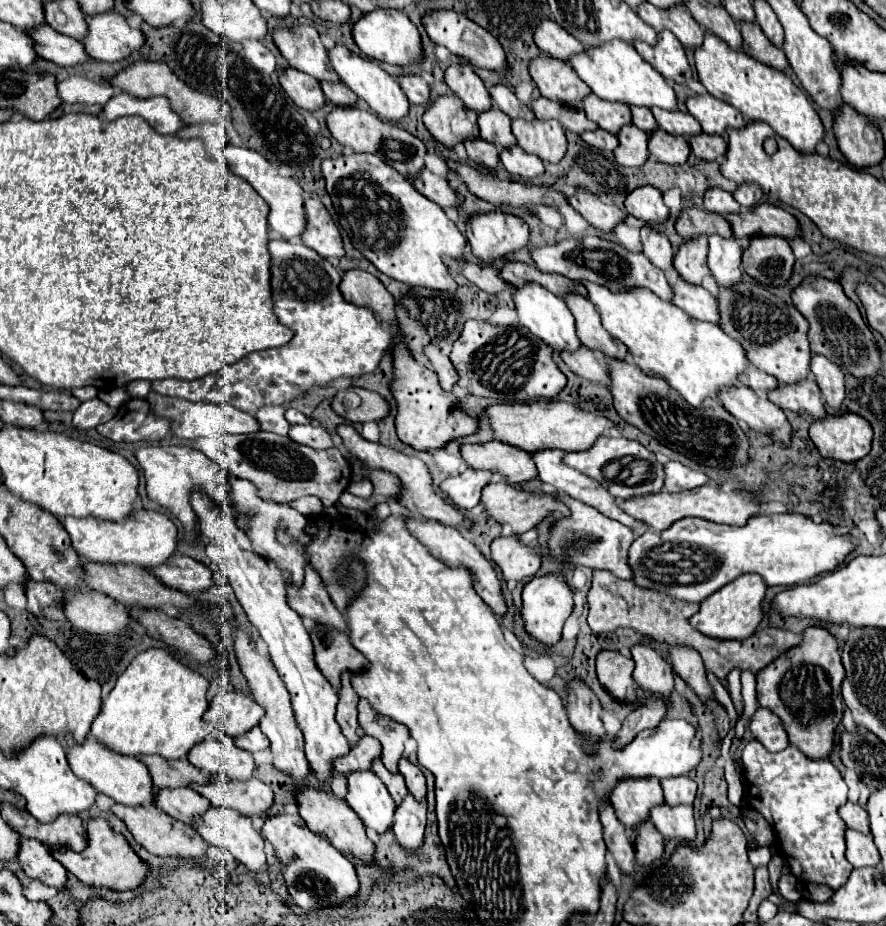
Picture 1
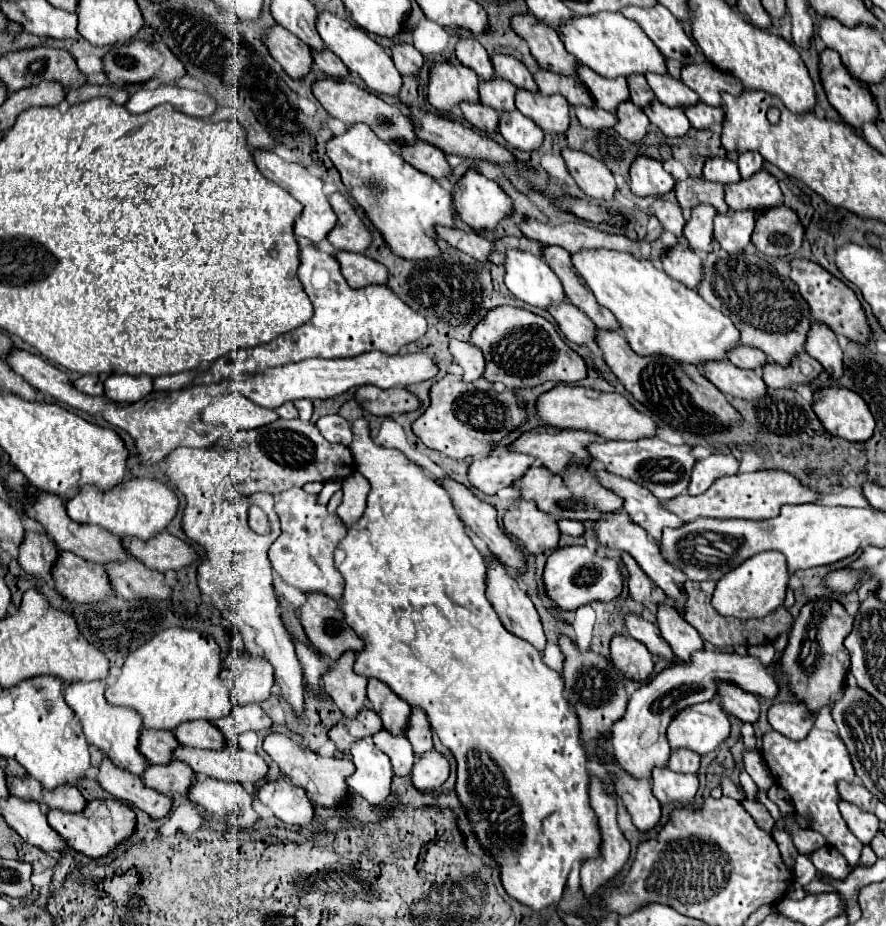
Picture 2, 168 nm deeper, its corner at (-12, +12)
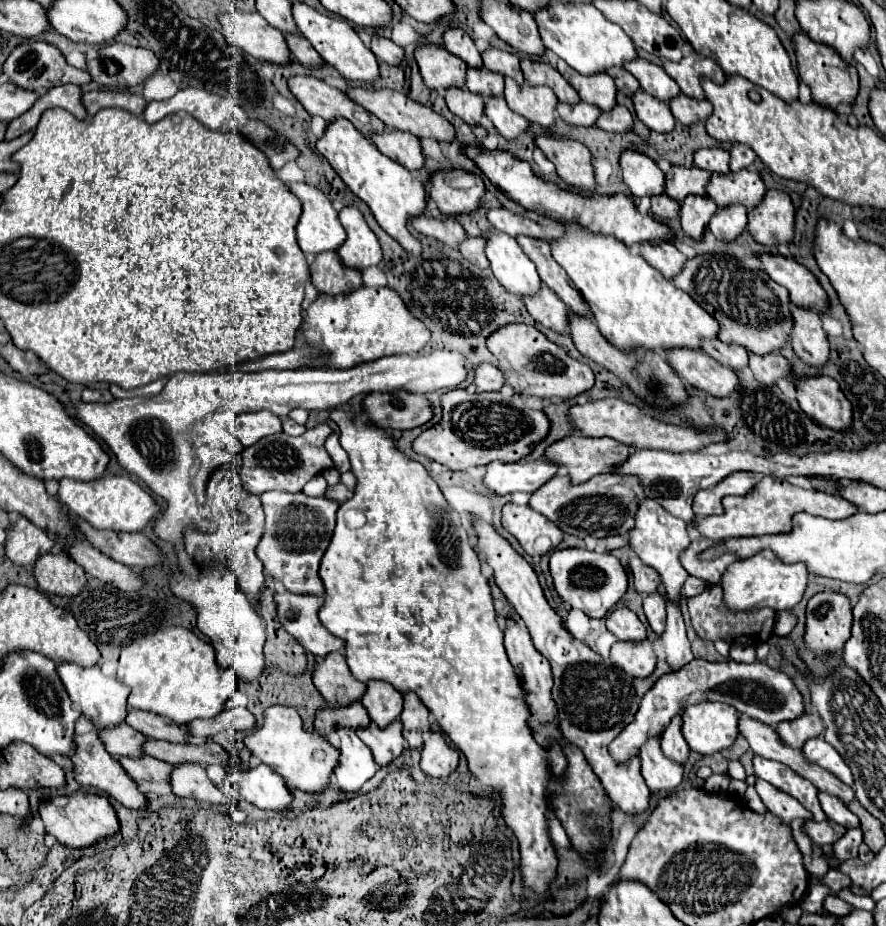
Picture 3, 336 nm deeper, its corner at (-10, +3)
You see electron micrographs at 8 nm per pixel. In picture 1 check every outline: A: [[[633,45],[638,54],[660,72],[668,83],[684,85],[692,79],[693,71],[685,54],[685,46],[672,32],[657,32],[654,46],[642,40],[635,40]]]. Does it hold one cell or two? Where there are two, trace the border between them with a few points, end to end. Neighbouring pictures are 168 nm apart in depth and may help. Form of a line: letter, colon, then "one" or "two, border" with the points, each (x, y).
A: one

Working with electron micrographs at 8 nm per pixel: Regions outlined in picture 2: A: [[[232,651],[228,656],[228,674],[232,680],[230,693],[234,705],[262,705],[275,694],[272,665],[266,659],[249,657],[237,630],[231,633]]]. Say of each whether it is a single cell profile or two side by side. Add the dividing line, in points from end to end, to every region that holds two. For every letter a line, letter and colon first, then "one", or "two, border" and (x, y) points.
A: one

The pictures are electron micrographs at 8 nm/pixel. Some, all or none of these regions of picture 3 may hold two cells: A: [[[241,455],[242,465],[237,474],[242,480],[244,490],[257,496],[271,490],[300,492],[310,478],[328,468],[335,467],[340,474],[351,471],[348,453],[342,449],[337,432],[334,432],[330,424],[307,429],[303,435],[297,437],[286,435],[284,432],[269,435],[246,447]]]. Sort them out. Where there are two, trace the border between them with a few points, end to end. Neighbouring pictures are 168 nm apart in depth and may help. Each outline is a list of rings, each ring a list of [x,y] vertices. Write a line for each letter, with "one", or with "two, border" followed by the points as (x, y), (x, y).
A: two, border (334, 432), (324, 443), (325, 450), (334, 466)

